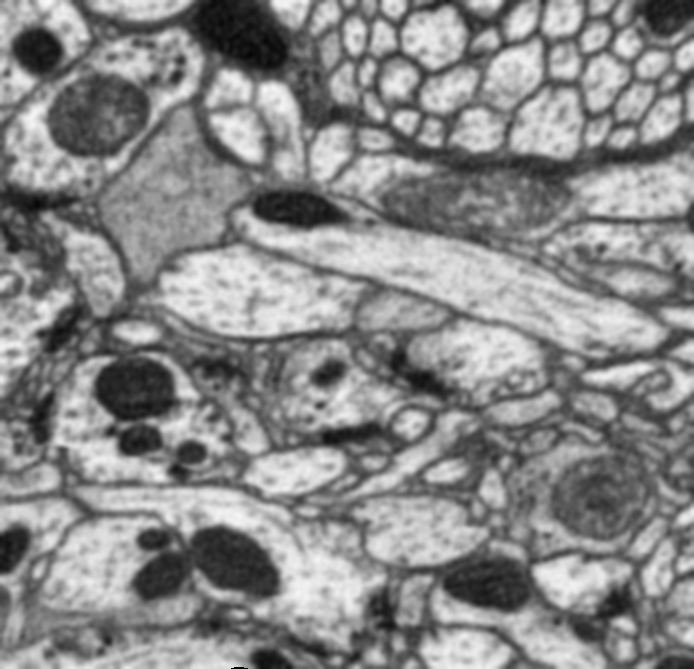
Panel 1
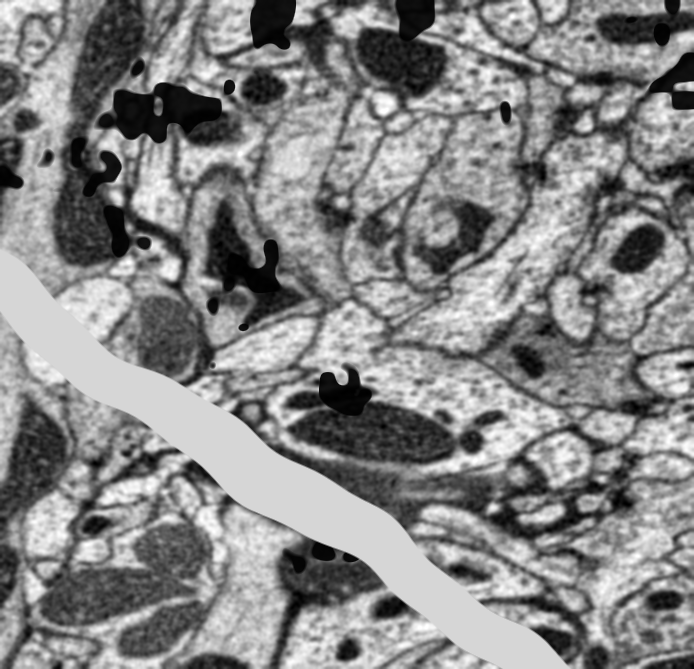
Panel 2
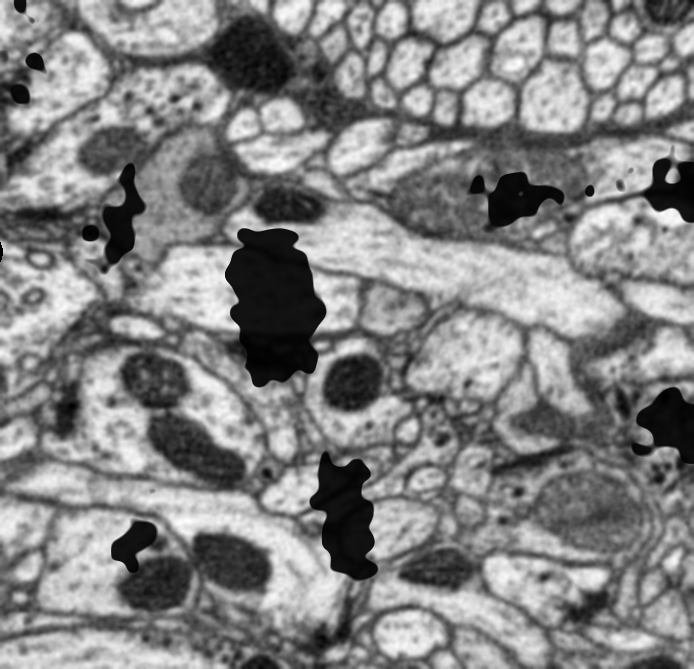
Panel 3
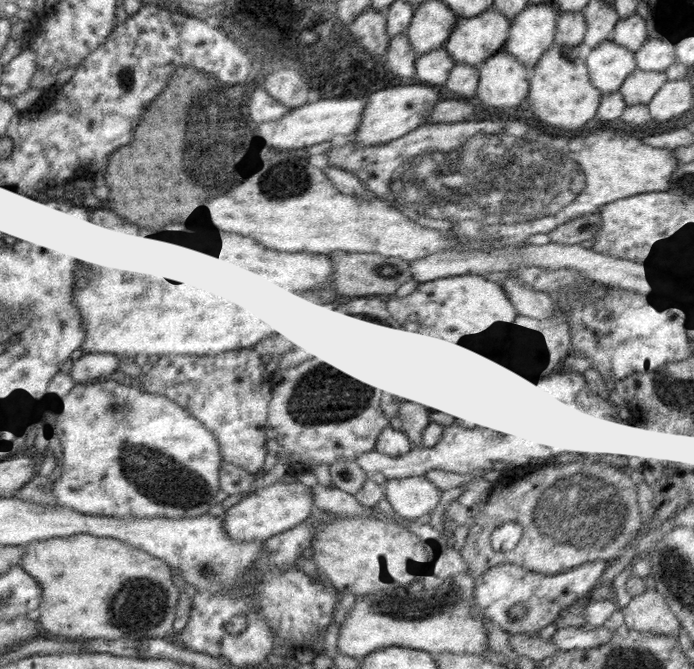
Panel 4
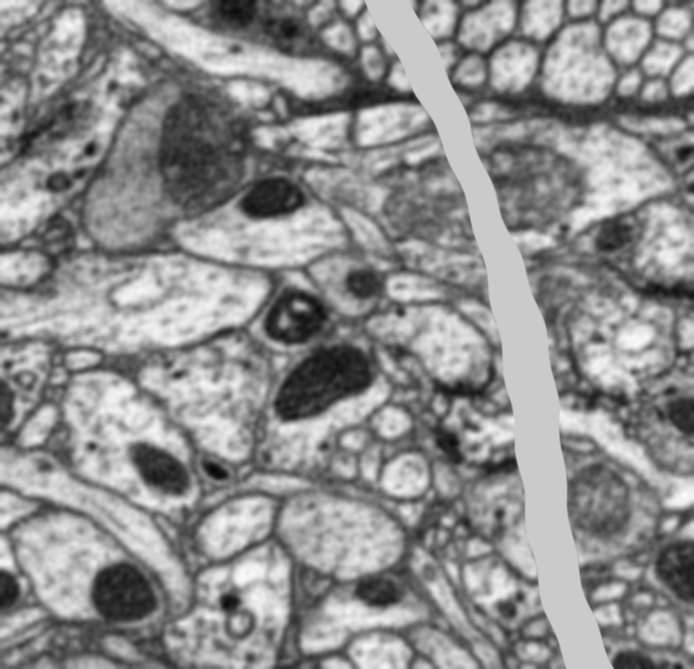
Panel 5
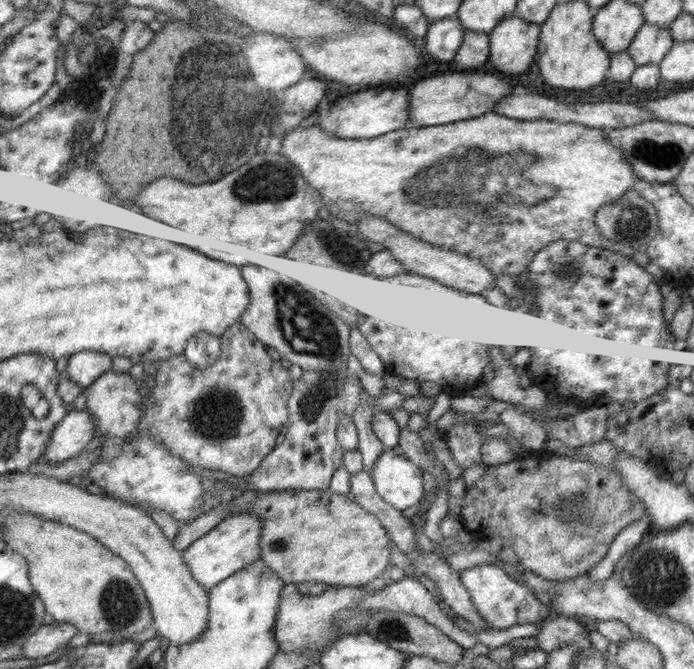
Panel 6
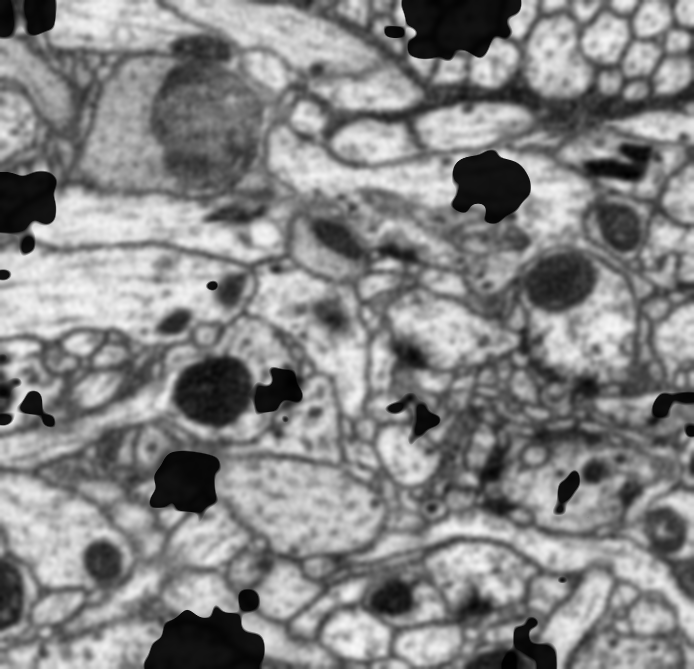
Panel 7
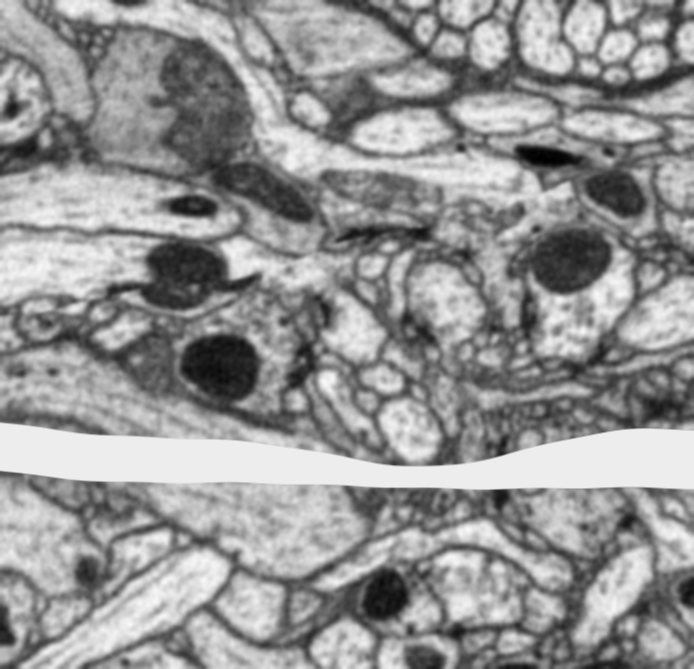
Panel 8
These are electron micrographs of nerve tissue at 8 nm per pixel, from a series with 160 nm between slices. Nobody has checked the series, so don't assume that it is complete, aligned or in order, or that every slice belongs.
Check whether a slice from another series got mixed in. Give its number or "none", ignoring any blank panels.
2

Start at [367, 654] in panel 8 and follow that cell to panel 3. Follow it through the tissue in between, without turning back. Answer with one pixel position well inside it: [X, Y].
[405, 633]

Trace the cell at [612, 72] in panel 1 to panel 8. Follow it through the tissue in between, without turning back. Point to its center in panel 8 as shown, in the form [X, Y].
[582, 25]

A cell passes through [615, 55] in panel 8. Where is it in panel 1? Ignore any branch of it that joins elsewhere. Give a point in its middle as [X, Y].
[631, 105]

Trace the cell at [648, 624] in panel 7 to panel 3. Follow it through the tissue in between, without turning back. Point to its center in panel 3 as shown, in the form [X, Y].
[666, 617]

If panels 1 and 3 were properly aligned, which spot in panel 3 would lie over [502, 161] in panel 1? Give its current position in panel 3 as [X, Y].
[512, 146]

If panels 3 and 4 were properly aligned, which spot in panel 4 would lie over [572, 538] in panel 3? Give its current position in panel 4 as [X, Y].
[570, 545]

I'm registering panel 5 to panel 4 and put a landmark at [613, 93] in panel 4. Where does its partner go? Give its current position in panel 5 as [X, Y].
[628, 79]

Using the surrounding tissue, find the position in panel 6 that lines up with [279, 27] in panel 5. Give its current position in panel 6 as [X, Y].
[311, 2]

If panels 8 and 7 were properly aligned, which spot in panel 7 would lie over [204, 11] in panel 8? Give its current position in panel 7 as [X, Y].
[207, 23]

